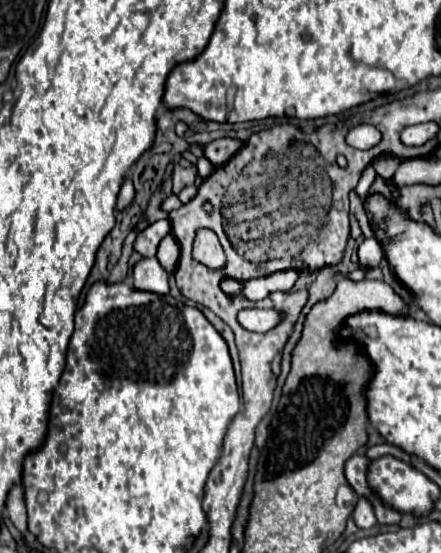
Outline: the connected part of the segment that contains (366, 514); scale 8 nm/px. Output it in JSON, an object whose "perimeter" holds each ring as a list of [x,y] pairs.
{"perimeter":[[[358,497],[358,503],[352,511],[352,517],[354,517],[354,523],[360,527],[360,529],[370,529],[376,525],[376,517],[374,517],[374,507],[370,503],[368,497]]]}

